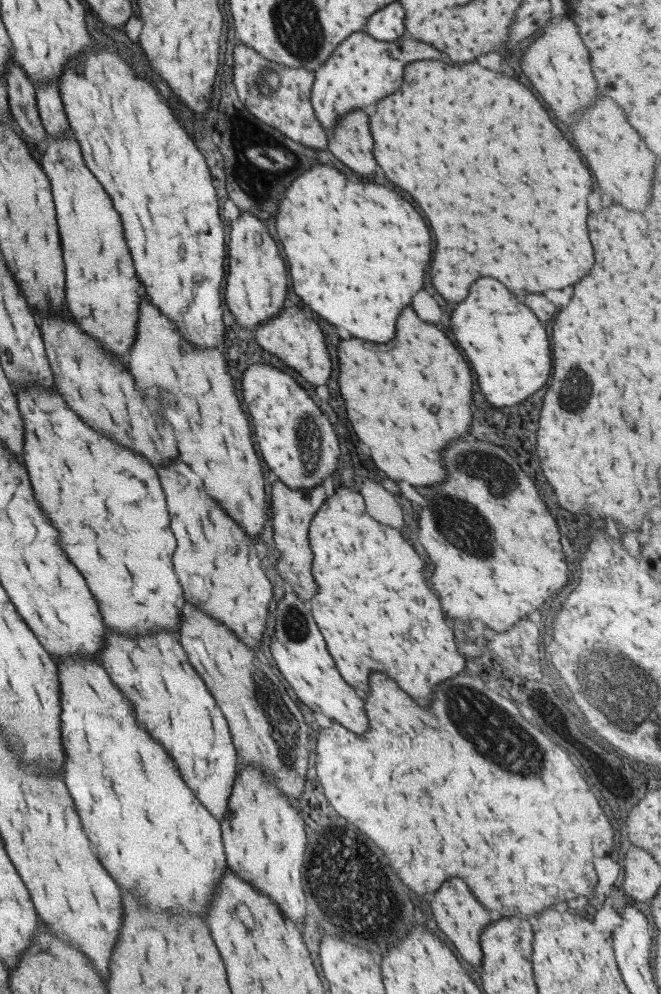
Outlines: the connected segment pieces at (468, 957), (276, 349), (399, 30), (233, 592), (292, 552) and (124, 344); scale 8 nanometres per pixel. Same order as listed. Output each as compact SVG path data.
M450 878L438 888L438 892L432 900L432 910L434 910L434 920L436 920L436 926L440 928L440 932L446 938L450 938L452 946L462 956L462 960L466 960L472 968L478 970L482 964L482 950L480 950L478 936L490 922L488 910L478 904L478 900L472 896L468 886L460 878Z
M286 306L278 315L259 324L255 332L256 340L264 350L278 356L286 366L294 368L312 386L326 384L326 380L332 374L332 360L330 360L330 354L324 344L324 334L314 320L310 320L302 314L300 308Z
M390 2L382 10L370 16L366 32L378 40L393 41L400 38L404 30L404 8L400 2Z
M180 458L172 466L158 468L160 482L166 494L172 530L178 540L174 552L174 570L184 590L184 600L190 600L202 612L210 612L222 621L246 646L261 652L260 642L266 630L268 604L274 598L272 584L260 566L256 546L234 524L234 519L204 492L200 478L190 472Z
M277 481L270 490L270 498L274 514L272 516L274 544L280 550L280 566L277 566L277 570L286 585L292 584L294 592L302 600L310 600L316 592L316 582L312 578L312 552L308 546L309 526L316 510L319 510L327 499L326 490L322 485L318 485L312 489L298 491L288 488L282 481Z
M46 134L47 146L42 153L41 167L47 173L55 202L57 225L65 264L65 297L67 310L83 332L95 338L109 354L124 361L136 338L140 282L136 278L130 249L126 244L122 221L105 188L85 165L80 146L74 138L50 137Z

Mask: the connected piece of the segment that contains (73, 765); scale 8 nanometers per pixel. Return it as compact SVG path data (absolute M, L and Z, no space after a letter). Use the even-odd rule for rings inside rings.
M68 662L58 666L62 692L62 742L66 750L66 786L72 794L76 812L84 832L98 852L104 868L120 888L134 890L140 904L172 914L206 914L216 894L222 872L226 868L221 824L186 786L175 762L153 736L146 734L128 704L128 700L112 686L106 670L96 662Z

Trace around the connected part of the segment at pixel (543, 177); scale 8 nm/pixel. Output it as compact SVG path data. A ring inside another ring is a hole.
M420 60L412 62L406 68L406 76L398 92L392 92L382 102L374 106L374 114L370 116L370 130L374 140L374 158L382 166L384 174L406 190L416 204L422 208L426 220L430 220L430 228L434 234L434 254L430 262L432 284L450 302L462 302L468 296L468 288L474 280L482 276L492 276L506 284L512 294L538 294L544 290L560 290L562 286L572 286L580 278L584 278L594 260L592 260L592 244L588 238L588 194L592 190L592 176L584 166L578 152L572 144L562 136L562 132L554 126L548 116L548 110L540 104L540 100L518 80L508 78L506 74L490 72L478 64L464 66L448 66L438 60Z

